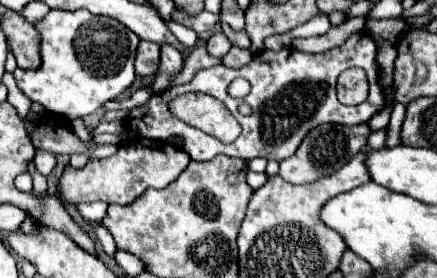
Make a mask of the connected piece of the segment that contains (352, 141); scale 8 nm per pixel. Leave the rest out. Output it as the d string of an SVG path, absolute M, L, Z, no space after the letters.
M367 122L357 124L357 126L321 124L305 136L305 140L299 144L299 148L293 156L289 156L281 162L279 176L293 182L293 184L307 184L317 178L323 178L323 176L339 170L341 166L345 166L345 162L349 162L353 158L351 154L359 154L367 146L369 134L371 134L371 128Z

